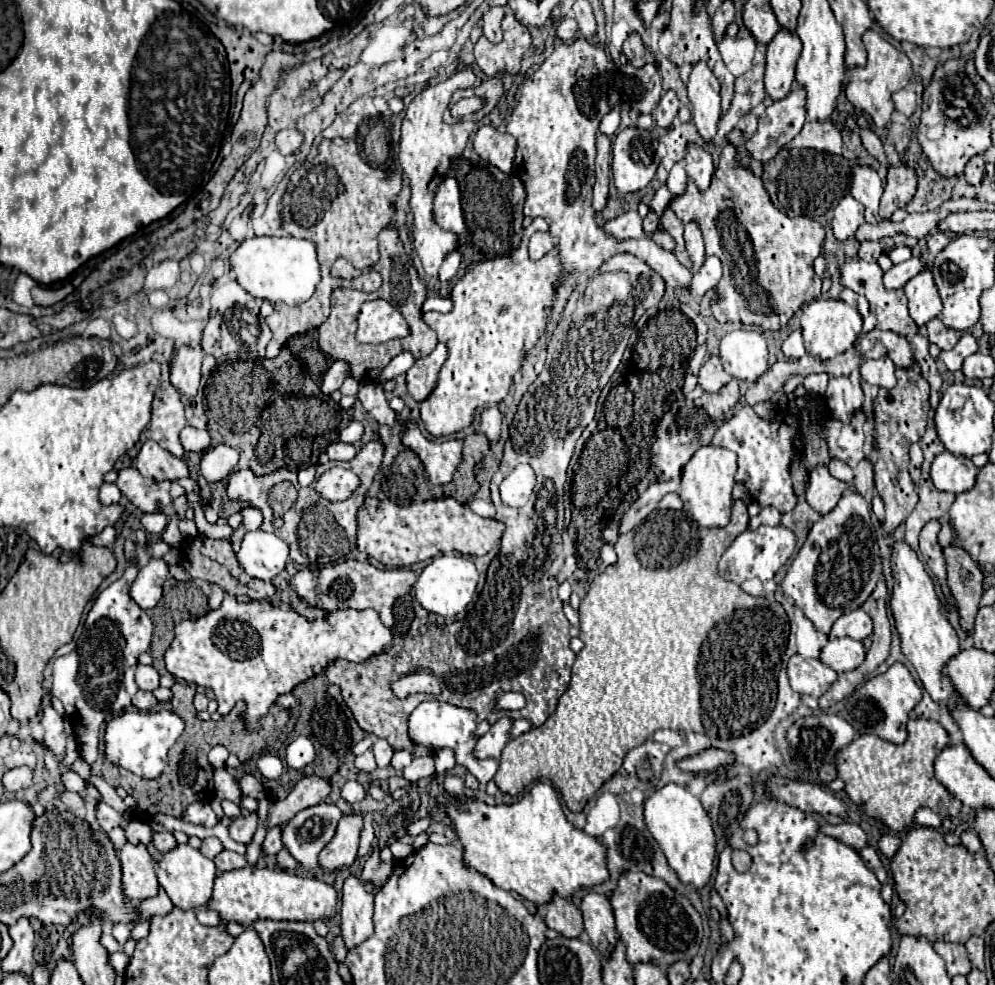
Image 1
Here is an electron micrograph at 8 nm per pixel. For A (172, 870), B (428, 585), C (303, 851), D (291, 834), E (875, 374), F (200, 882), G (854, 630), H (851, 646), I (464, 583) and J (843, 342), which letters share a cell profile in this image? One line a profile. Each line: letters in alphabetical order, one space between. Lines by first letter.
A F
B I
C D
E
G
H
J

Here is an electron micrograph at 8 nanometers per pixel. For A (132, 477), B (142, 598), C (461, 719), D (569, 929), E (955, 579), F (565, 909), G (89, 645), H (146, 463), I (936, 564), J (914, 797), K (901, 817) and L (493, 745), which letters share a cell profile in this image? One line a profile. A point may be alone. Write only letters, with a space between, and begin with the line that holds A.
A
B
C
D F
E
G
H
I
J K
L

